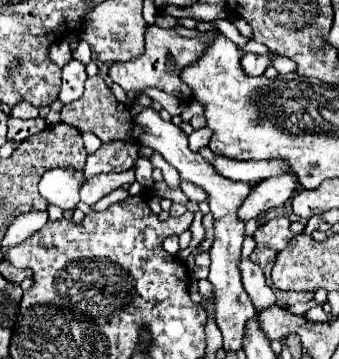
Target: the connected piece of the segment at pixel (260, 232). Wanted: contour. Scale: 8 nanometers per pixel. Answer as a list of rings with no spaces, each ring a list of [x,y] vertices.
[[[276,217],[272,221],[266,221],[264,225],[260,225],[254,231],[256,243],[264,243],[278,251],[282,251],[292,237],[294,237],[294,233],[290,231],[290,219],[286,219],[286,217]]]

